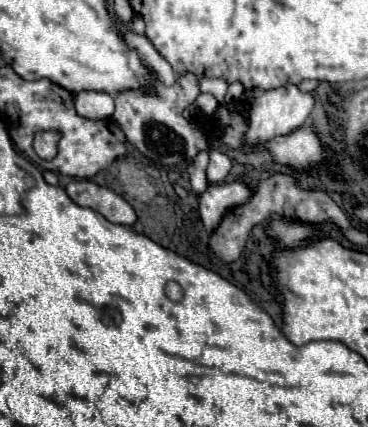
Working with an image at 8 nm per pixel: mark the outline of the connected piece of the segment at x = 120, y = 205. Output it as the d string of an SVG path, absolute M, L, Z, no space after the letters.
M73 179L67 187L65 187L67 195L81 207L89 207L97 213L101 213L107 221L111 223L119 223L119 225L133 225L135 223L135 211L133 207L119 197L117 193L113 193L111 189L99 187L87 179Z

